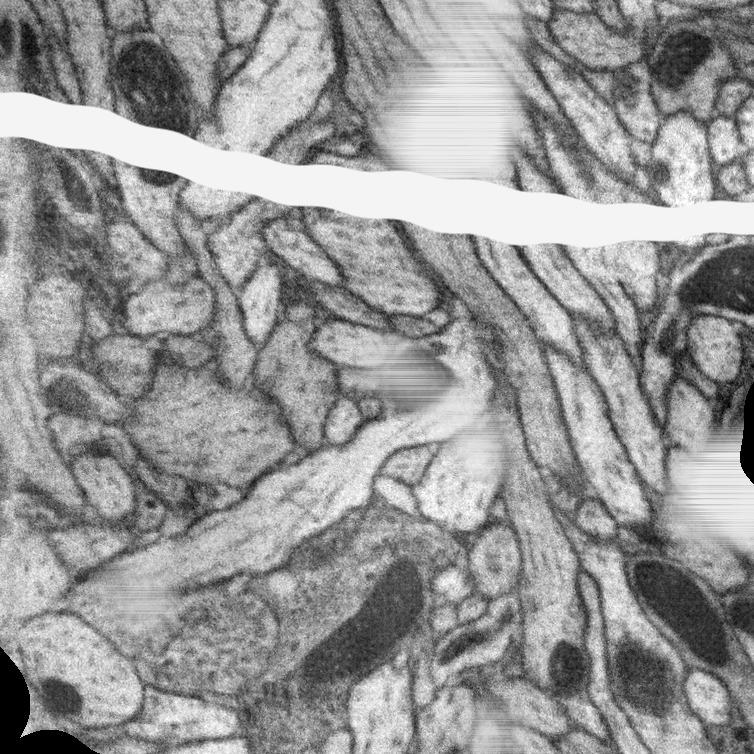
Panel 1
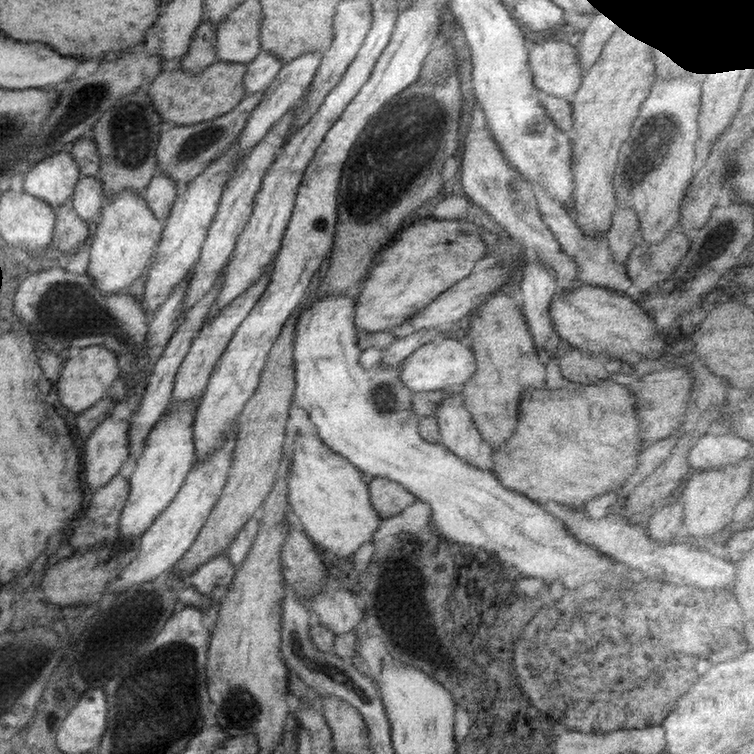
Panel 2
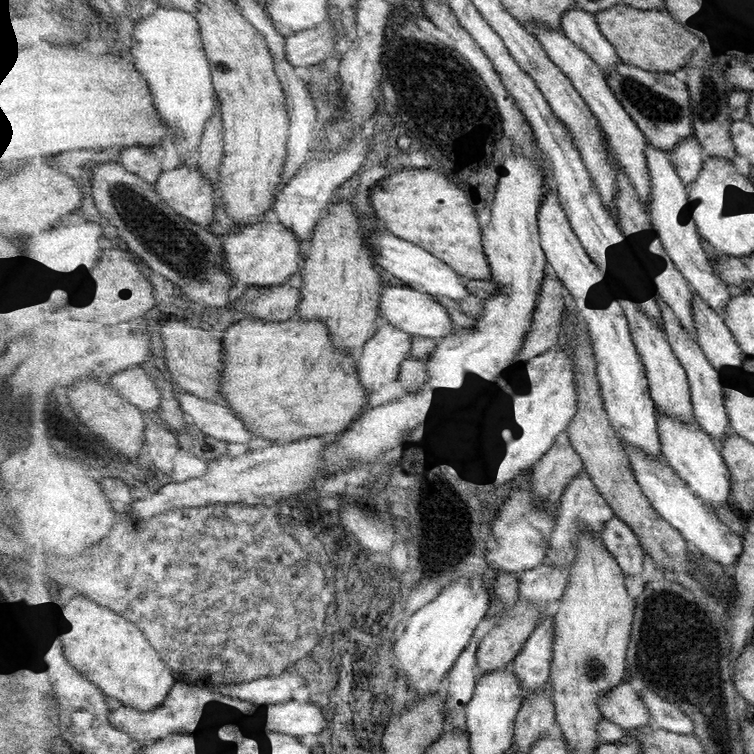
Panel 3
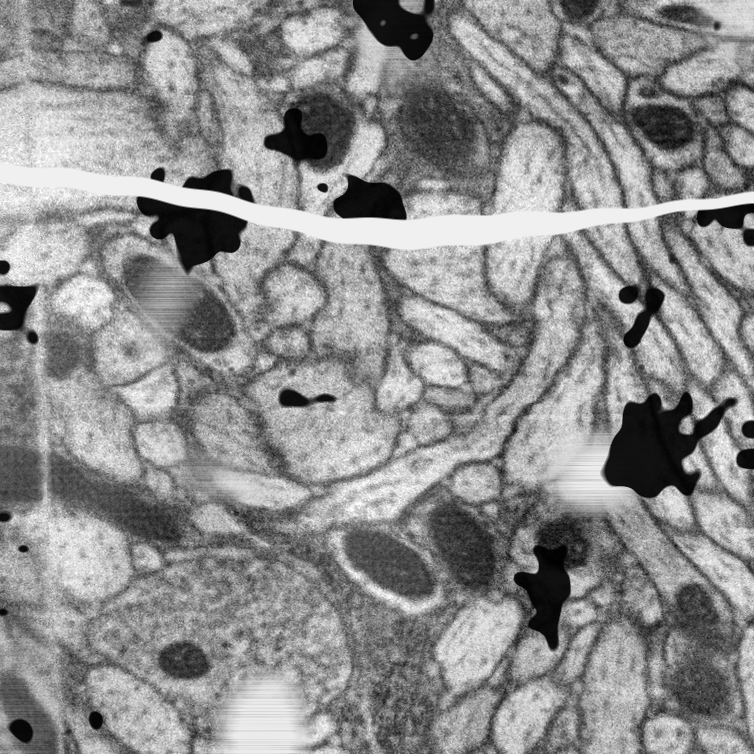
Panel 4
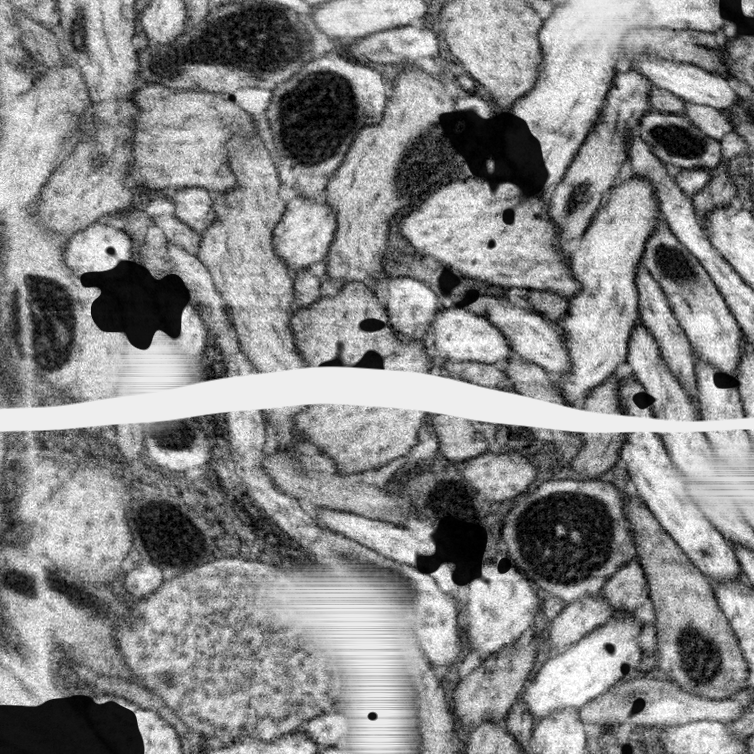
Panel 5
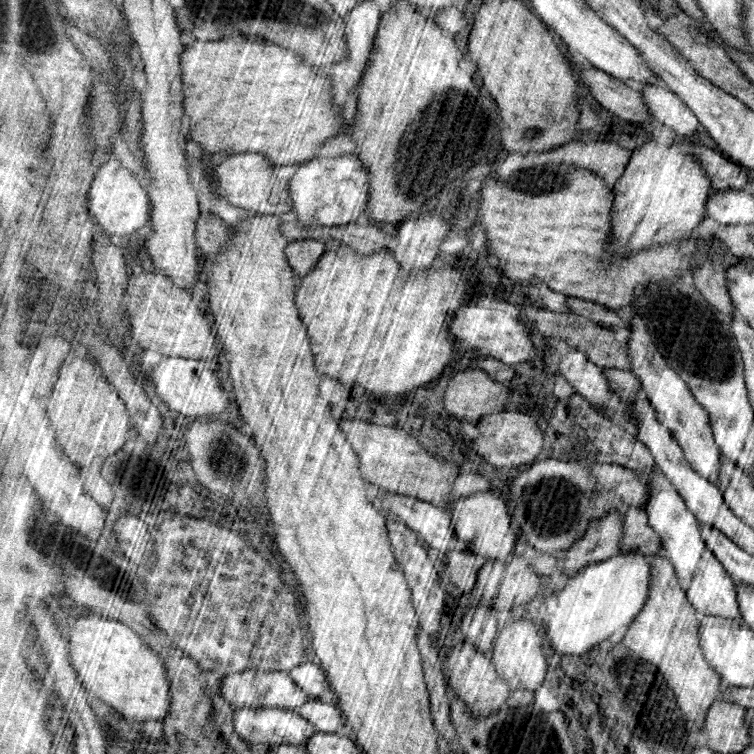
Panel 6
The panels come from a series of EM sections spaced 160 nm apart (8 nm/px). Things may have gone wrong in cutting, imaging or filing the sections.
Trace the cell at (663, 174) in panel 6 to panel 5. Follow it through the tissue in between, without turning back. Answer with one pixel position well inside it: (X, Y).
(598, 331)

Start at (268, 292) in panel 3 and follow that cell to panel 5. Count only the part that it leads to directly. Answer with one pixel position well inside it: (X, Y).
(363, 414)

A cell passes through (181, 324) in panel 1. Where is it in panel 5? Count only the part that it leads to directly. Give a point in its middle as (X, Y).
(302, 239)

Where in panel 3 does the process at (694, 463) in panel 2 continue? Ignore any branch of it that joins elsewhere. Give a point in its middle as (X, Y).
(137, 386)

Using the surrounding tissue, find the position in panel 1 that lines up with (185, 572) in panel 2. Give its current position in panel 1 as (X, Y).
(622, 549)

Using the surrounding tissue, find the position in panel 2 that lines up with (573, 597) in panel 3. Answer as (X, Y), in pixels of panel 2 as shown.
(260, 651)

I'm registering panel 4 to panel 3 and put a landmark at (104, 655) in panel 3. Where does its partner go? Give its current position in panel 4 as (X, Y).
(125, 720)

